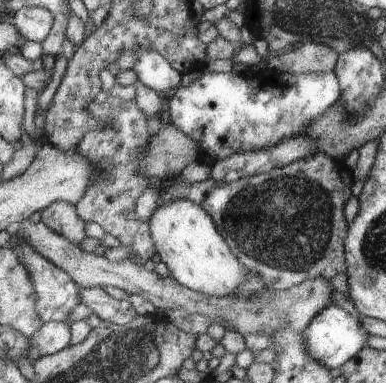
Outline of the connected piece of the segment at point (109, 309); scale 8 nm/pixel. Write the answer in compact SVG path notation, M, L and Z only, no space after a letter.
M78 286L80 301L92 309L101 320L107 320L114 324L129 323L135 316L139 316L128 300L118 300L111 297L106 288L95 286L86 288Z

